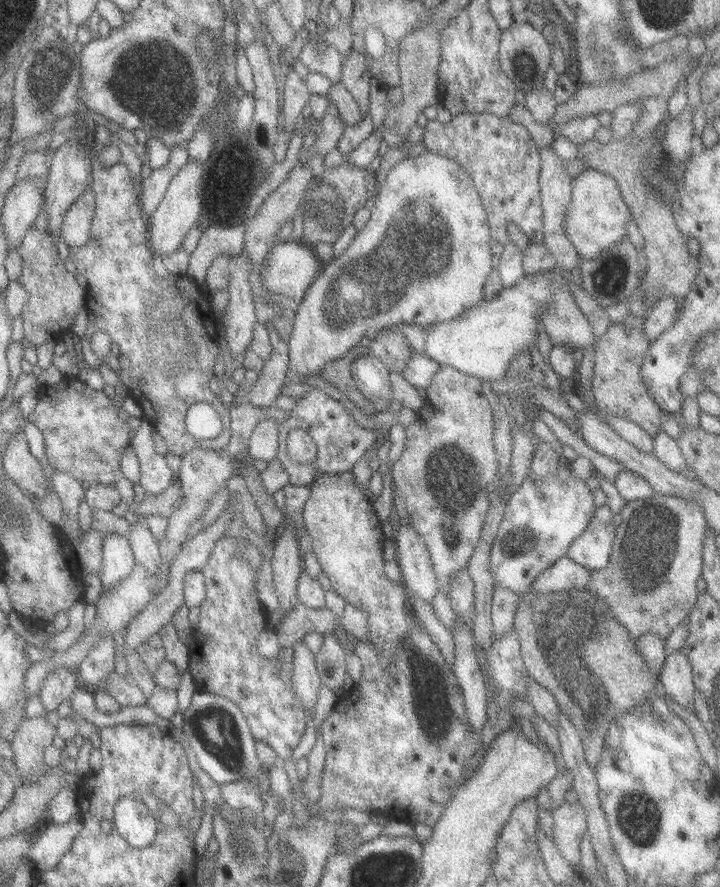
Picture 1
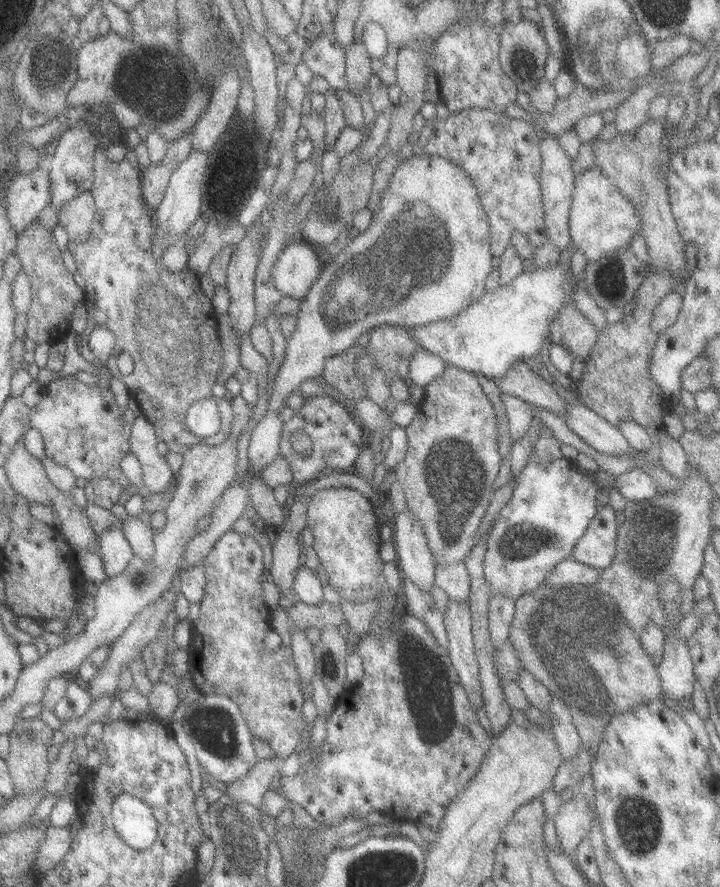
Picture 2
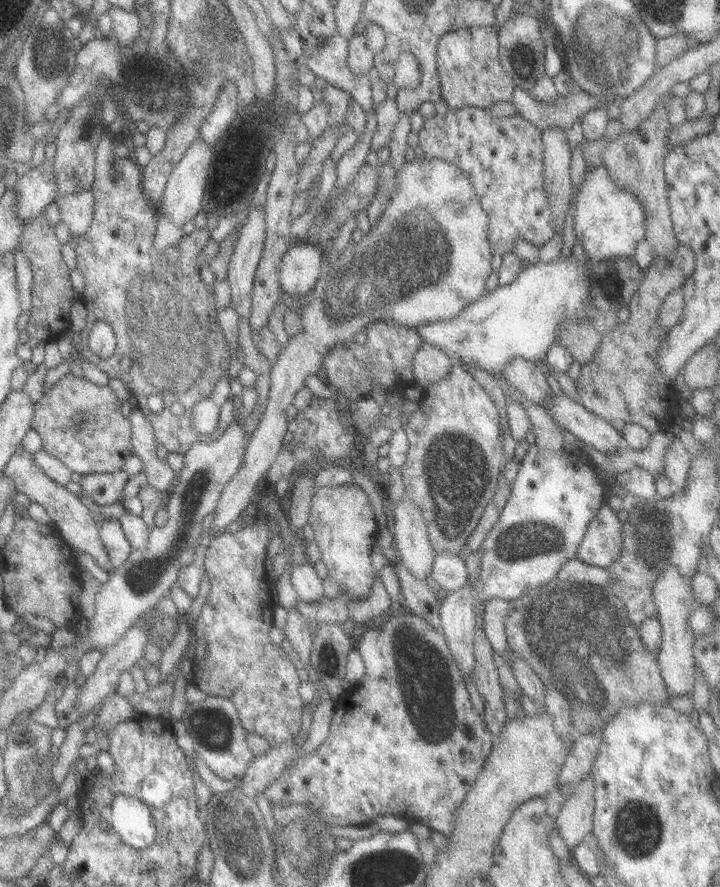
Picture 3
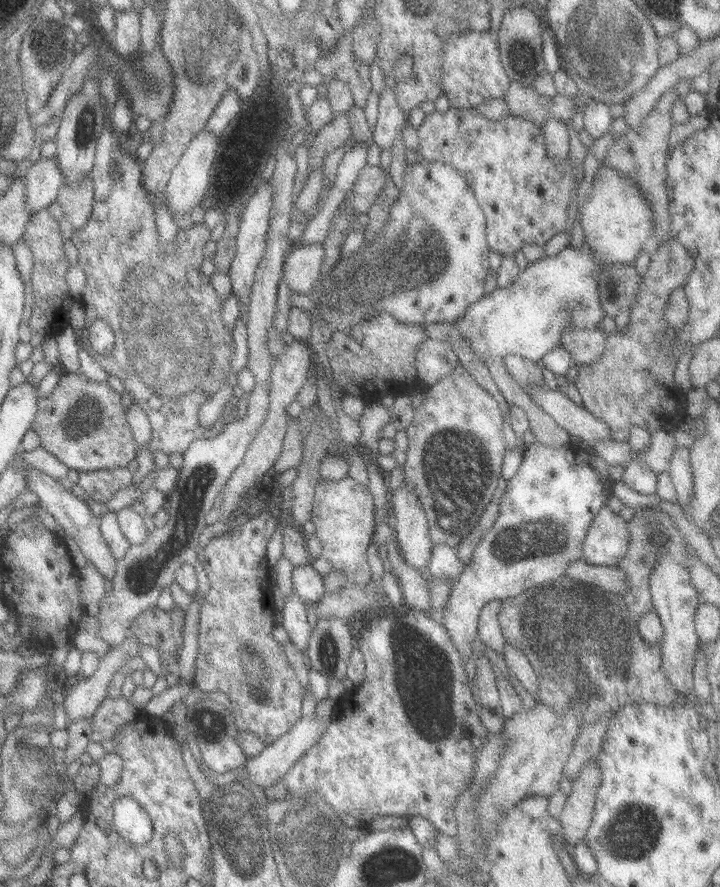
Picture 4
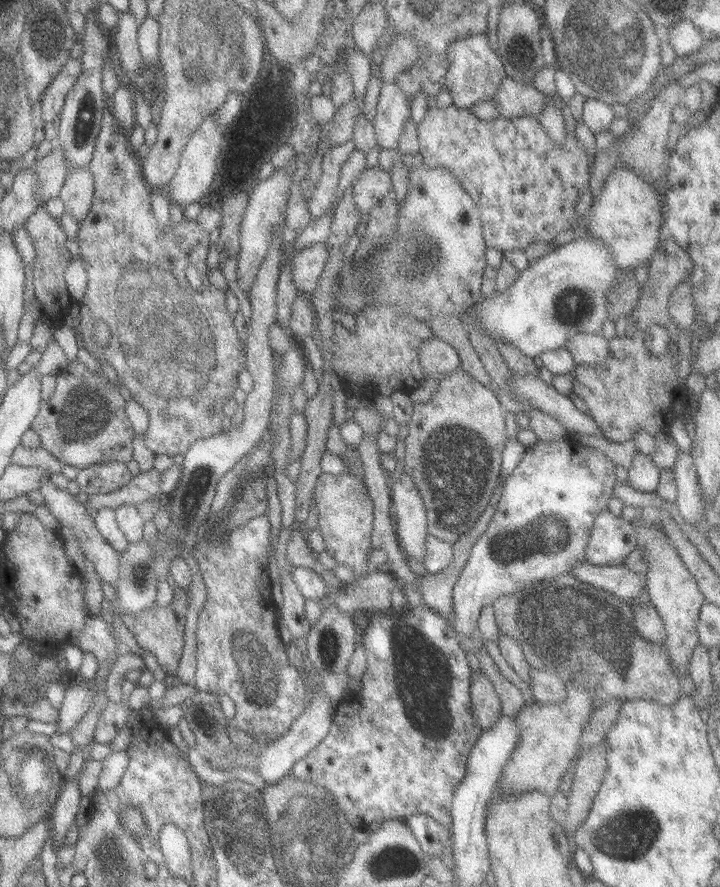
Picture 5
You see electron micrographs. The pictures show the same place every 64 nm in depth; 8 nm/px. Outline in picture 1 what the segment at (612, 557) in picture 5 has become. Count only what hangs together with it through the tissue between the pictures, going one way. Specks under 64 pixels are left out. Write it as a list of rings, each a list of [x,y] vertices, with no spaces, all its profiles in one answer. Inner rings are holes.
[[[605,505],[594,507],[584,532],[569,544],[565,557],[589,571],[603,568],[612,551],[615,536],[611,517],[611,511]]]

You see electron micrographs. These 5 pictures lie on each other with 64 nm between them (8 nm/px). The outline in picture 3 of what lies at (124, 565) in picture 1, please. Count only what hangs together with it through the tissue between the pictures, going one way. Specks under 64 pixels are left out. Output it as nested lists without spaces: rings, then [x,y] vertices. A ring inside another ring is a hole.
[[[105,519],[98,528],[98,534],[110,568],[119,568],[129,555],[130,547],[123,537],[118,519]]]

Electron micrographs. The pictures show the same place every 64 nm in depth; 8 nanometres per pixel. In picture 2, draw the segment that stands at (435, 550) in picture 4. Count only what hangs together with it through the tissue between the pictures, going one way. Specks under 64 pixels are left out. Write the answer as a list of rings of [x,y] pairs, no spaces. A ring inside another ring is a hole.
[[[461,562],[447,566],[435,564],[433,584],[441,588],[448,600],[455,604],[468,600],[470,580],[465,565]]]

